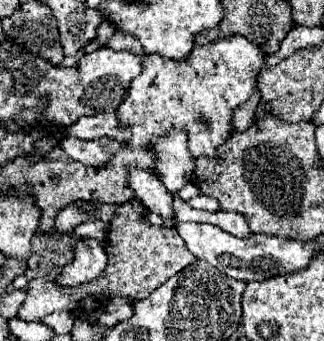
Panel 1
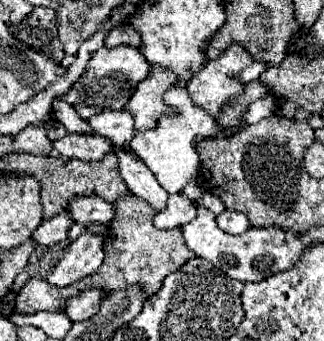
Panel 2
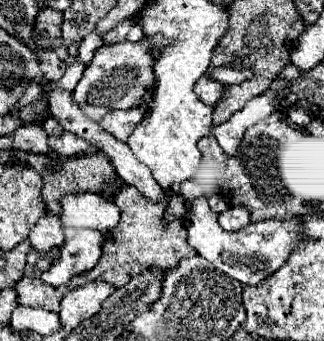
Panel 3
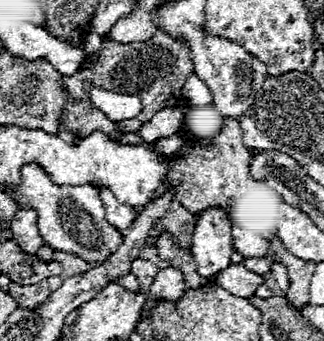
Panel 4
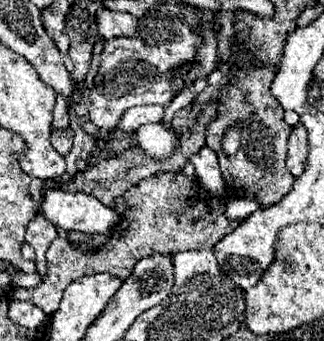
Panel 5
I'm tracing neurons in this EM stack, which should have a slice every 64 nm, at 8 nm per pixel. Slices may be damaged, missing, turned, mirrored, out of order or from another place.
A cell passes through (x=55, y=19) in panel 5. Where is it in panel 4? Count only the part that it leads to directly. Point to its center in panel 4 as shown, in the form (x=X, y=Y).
(x=29, y=296)

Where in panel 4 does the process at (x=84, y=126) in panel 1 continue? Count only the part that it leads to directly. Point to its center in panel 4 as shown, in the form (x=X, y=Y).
(x=121, y=214)

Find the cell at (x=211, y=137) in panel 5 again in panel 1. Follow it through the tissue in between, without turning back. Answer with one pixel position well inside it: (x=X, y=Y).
(x=269, y=174)

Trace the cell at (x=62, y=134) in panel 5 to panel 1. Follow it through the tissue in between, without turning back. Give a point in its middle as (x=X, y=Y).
(x=91, y=153)

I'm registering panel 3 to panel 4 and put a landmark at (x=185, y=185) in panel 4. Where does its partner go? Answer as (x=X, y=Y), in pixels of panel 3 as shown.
(x=145, y=192)

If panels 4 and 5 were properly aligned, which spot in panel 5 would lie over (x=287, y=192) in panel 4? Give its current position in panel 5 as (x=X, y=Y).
(x=125, y=291)

